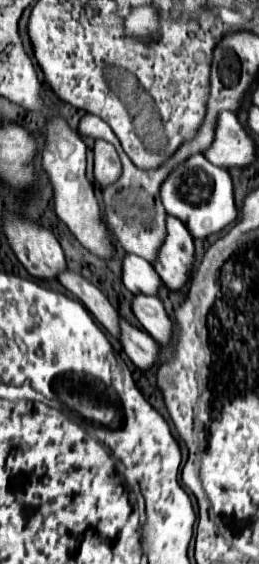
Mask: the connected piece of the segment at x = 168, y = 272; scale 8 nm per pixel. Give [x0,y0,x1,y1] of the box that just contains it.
[153,217,195,291]

